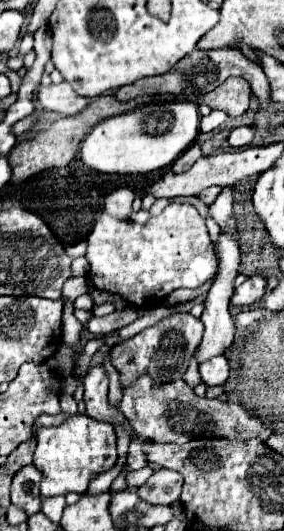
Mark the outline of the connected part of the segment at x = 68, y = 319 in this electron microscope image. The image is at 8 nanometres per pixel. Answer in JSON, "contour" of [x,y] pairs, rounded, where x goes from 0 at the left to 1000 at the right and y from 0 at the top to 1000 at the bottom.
{"contour":[[[215,561],[229,569],[229,584],[222,584],[222,644],[236,652],[264,652],[278,648],[278,633],[285,633],[285,621],[292,621],[292,610],[285,606],[264,606],[264,595],[257,595],[257,569],[243,569],[236,561]]]}

